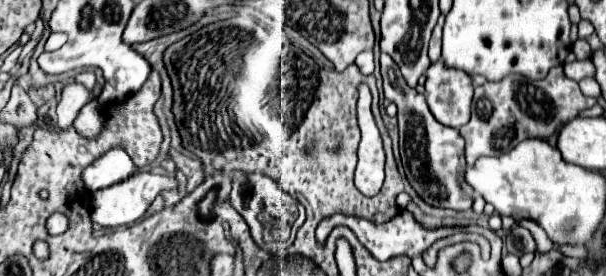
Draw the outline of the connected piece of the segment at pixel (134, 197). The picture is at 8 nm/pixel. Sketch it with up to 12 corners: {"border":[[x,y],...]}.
{"border":[[137,172],[91,194],[91,220],[113,228],[143,218],[179,180]]}

